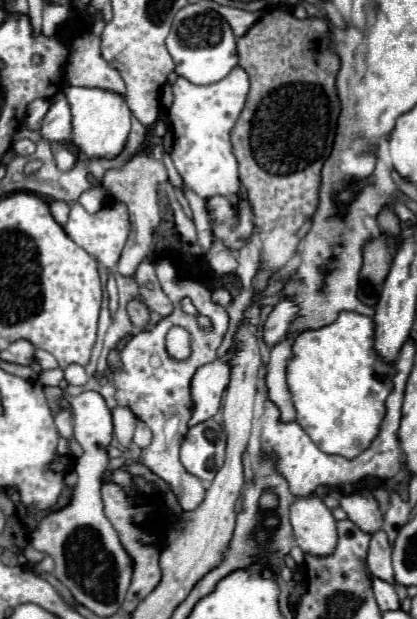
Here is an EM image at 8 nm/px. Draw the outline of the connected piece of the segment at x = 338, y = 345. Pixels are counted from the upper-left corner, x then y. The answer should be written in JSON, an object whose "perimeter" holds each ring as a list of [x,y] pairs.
{"perimeter":[[[342,312],[338,320],[320,330],[302,332],[294,342],[294,360],[288,368],[288,388],[294,396],[298,424],[326,454],[338,454],[354,460],[380,434],[380,422],[386,416],[386,398],[394,390],[396,362],[384,360],[374,348],[374,320],[358,312]]]}

